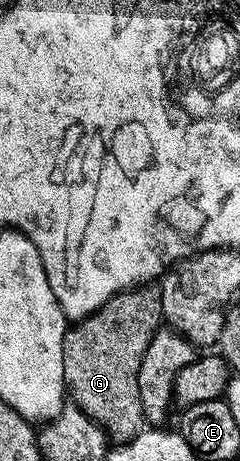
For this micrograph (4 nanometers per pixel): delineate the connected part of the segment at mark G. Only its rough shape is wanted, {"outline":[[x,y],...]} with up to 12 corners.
{"outline":[[161,290],[113,295],[62,342],[73,406],[115,444],[144,429]]}

